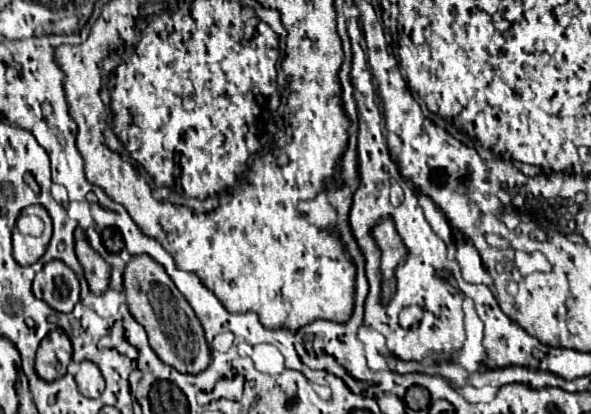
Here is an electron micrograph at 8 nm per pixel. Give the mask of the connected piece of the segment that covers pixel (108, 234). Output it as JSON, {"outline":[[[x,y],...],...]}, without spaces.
{"outline":[[[105,228],[101,232],[105,248],[112,253],[120,253],[124,249],[124,242],[121,234],[117,234],[113,228]]]}

